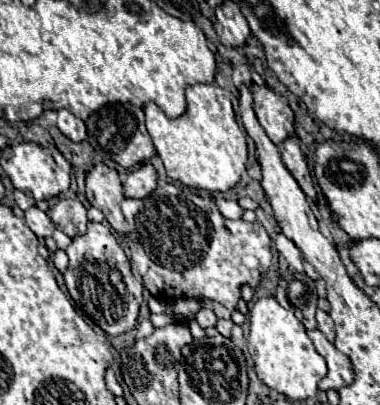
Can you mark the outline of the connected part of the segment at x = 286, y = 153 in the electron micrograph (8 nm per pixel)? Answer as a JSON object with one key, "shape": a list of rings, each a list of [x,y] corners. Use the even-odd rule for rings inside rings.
{"shape":[[[292,133],[290,139],[286,139],[284,145],[282,145],[282,161],[284,161],[284,165],[288,167],[288,171],[292,171],[294,179],[298,181],[298,185],[300,185],[300,189],[306,193],[306,197],[310,197],[310,199],[318,205],[316,189],[314,189],[310,171],[308,171],[308,165],[306,165],[306,157],[304,157],[302,151],[300,151],[296,133]]]}

